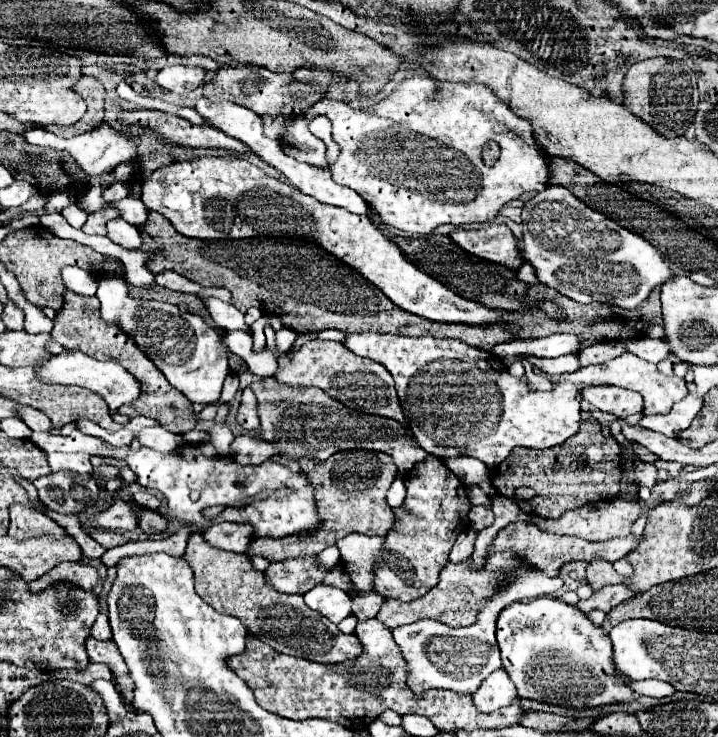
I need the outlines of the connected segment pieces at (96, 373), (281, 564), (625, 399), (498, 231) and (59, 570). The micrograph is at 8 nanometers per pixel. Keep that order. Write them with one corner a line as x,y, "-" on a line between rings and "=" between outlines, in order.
65,351
61,355
53,355
49,359
49,363
37,365
35,369
37,369
39,379
51,381
51,383
61,383
61,385
77,385
77,387
85,387
89,391
103,395
103,399
107,401
111,411
117,411
121,405
129,405
143,395
141,383
117,361
97,361
97,359
87,357
81,351
=
301,557
301,559
289,559
289,561
277,561
271,563
265,571
267,583
285,593
305,593
309,587
317,583
329,583
333,587
339,587
351,595
353,583
345,579
345,573
341,567
335,567
333,571
325,571
315,565
315,559
=
615,385
583,387
581,397
589,401
595,409
613,413
615,417
627,417
643,411
643,399
637,391
615,387
=
491,225
479,231
457,229
449,237
467,253
505,265
509,269
519,269
525,263
519,251
519,243
507,225
=
75,561
75,563
59,563
55,569
39,577
37,581
31,583
31,591
41,591
47,585
51,585
57,579
69,579
69,583
77,583
79,587
85,589
95,589
99,583
99,573
95,563
85,563
85,561

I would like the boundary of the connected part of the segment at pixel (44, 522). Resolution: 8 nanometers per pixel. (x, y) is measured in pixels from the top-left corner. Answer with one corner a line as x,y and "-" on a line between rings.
13,503
9,507
9,513
11,513
9,535
13,539
29,539
33,535
43,535
43,533
51,533
57,537
63,535
63,527
59,527
49,515
45,515
39,509
33,509
33,507
21,505
21,503

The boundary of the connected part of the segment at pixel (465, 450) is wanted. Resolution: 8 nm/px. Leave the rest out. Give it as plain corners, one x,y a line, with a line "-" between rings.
363,331
363,333
351,333
347,335
345,333
345,341
343,345
353,351
355,355
359,357
369,357
377,363
381,363
395,379
395,385
397,385
397,395
399,395
399,401
401,401
401,407
403,407
403,413
405,413
405,419
407,419
407,425
413,433
413,437
417,439
417,443
433,457
437,459
451,459
451,457
461,457
461,455
469,455
469,457
475,457
475,459
481,459
485,465
499,465
509,453
513,447
531,447
531,449
549,449
553,445
559,445
563,443
565,439
569,439
577,429
579,429
579,423
581,423
581,415
579,415
579,403
575,399
567,399
563,395
557,395
555,391
529,391
525,381
523,379
515,379
507,367
503,365
501,359
497,359
495,355
491,355
489,351
483,351
483,349
475,349
467,343
461,343
461,341
453,341
453,339
435,339
435,337
401,337
401,335
391,335
391,333
373,333
373,331

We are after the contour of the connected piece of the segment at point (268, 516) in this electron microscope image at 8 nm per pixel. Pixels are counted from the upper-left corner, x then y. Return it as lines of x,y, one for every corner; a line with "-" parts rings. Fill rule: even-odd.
75,429
67,437
51,433
33,433
31,441
37,443
37,447
41,447
45,453
87,453
125,461
129,469
137,475
137,483
163,493
171,519
177,519
181,525
191,527
191,531
205,531
217,523
231,521
251,525
255,539
283,539
301,531
317,529
321,525
317,503
313,499
313,483
307,479
303,471
291,471
289,467
273,459
267,459
261,465
241,465
231,455
207,457
201,453
201,445
189,443
183,443
169,453
155,451
135,441
129,445
113,447
99,437
81,433
79,429
-
237,483
241,483
243,487
239,489
-
207,507
221,507
223,511
217,517
207,519
203,517
203,509

